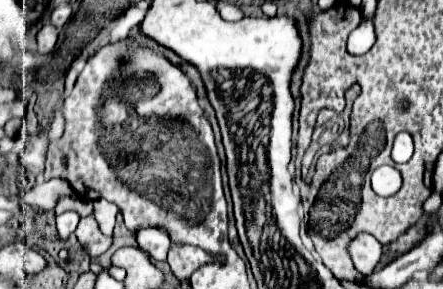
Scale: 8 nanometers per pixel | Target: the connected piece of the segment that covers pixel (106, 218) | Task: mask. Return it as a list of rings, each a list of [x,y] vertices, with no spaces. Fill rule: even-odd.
[[[103,198],[95,200],[95,212],[93,212],[93,216],[97,218],[99,228],[101,228],[101,232],[103,232],[105,236],[111,236],[113,226],[115,226],[115,216],[117,216],[117,212],[119,212],[119,208],[115,208],[115,204],[111,204],[111,202],[103,200]]]

